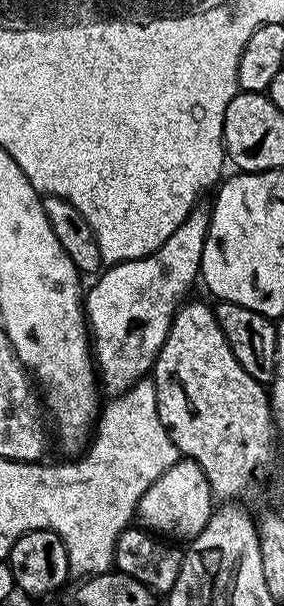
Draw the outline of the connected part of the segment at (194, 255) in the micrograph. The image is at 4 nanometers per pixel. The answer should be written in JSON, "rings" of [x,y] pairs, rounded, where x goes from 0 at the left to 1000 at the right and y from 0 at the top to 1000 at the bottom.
{"rings":[[[725,340],[676,342],[665,358],[651,358],[644,370],[609,384],[609,391],[595,391],[595,398],[581,398],[553,416],[560,441],[574,447],[486,447],[486,439],[458,434],[408,434],[380,439],[310,480],[303,475],[299,526],[313,535],[317,558],[327,561],[327,591],[356,614],[359,637],[366,640],[377,637],[394,645],[394,653],[430,652],[542,607],[567,569],[588,559],[616,515],[662,492],[658,479],[704,459],[701,439],[715,429],[722,391],[739,370],[743,351]]]}

